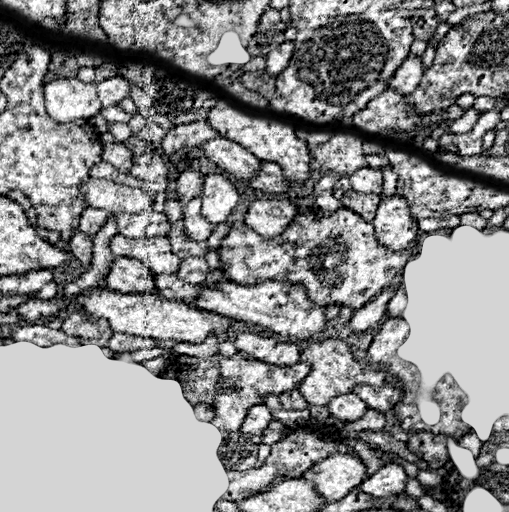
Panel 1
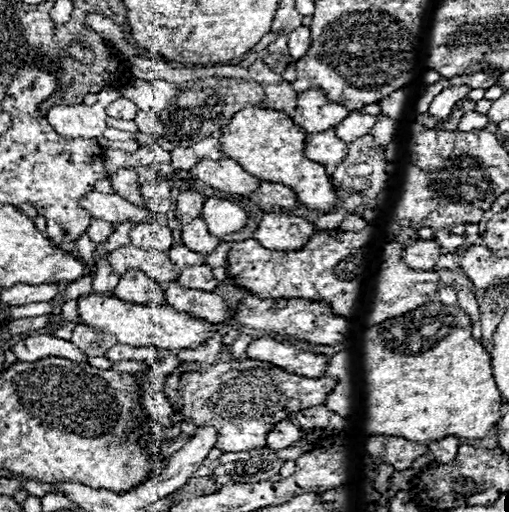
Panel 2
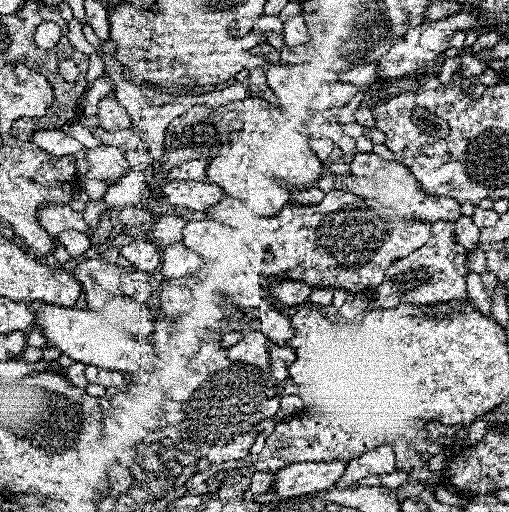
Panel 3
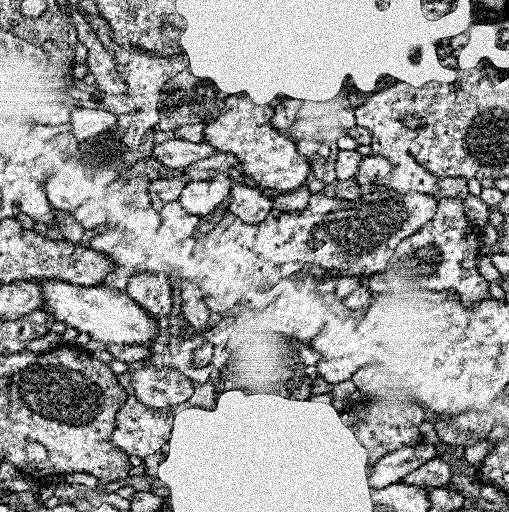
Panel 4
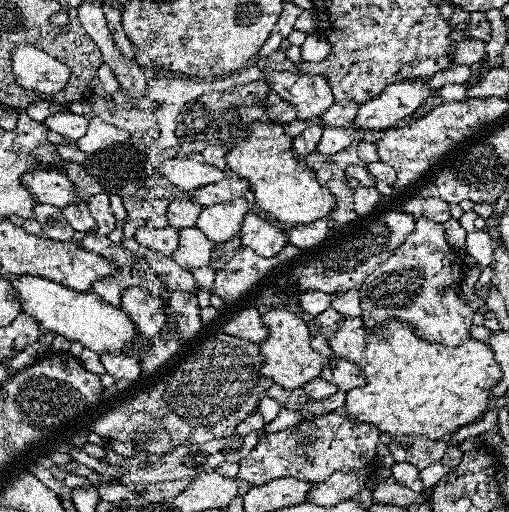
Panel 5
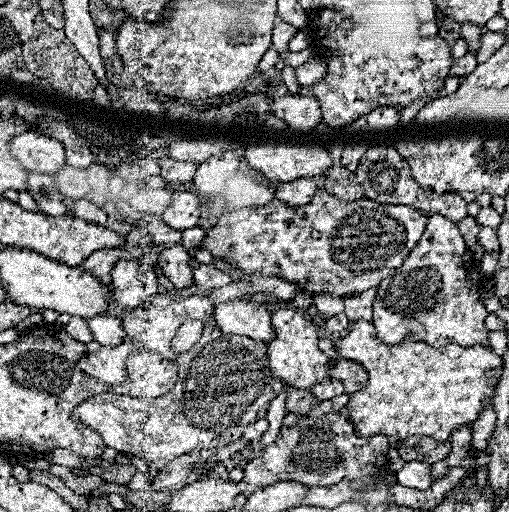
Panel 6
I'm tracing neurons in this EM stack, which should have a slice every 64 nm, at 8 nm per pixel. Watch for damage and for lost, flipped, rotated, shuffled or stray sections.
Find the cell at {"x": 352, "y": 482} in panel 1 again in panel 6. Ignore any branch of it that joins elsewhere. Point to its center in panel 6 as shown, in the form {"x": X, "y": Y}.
{"x": 265, "y": 503}

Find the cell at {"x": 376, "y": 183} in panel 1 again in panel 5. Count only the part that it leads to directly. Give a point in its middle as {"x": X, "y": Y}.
{"x": 365, "y": 199}

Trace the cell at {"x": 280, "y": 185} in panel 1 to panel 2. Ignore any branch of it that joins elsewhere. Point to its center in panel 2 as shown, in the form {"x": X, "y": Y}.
{"x": 274, "y": 195}

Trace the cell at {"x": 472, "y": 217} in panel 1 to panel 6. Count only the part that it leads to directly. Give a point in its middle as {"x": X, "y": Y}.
{"x": 489, "y": 218}

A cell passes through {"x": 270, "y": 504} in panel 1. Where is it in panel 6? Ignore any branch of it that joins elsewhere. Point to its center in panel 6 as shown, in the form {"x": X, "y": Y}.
{"x": 209, "y": 495}

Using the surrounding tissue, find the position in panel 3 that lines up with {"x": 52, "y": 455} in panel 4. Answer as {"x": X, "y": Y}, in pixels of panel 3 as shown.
{"x": 22, "y": 473}

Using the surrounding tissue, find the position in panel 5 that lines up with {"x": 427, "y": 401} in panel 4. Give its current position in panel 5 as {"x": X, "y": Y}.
{"x": 379, "y": 422}

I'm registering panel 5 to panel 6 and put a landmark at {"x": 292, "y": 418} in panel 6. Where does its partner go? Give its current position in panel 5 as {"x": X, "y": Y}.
{"x": 282, "y": 416}

